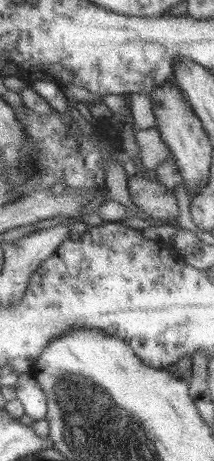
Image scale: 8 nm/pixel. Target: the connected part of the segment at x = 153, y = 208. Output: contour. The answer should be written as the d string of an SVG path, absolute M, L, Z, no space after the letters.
M146 167L140 168L129 178L128 188L131 201L148 217L156 220L178 217L176 196L159 181L150 180Z

